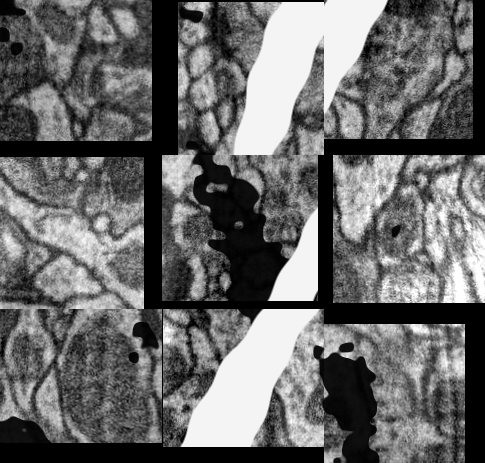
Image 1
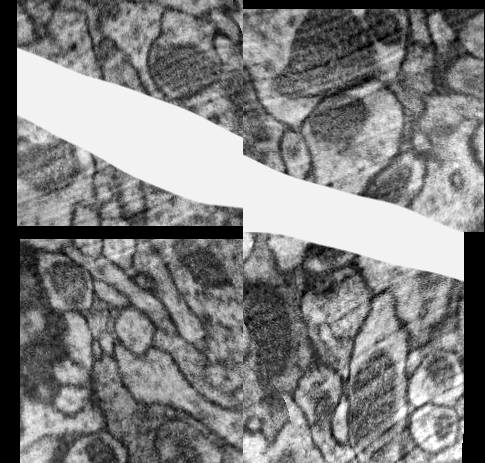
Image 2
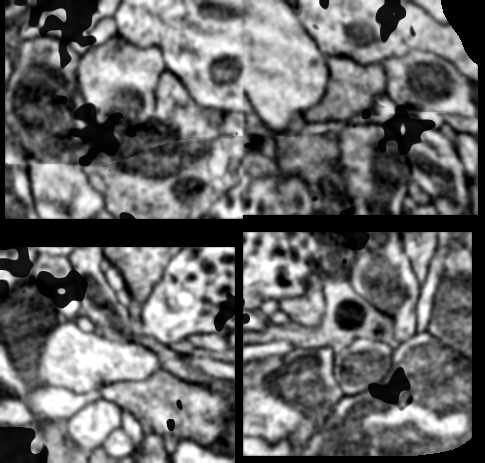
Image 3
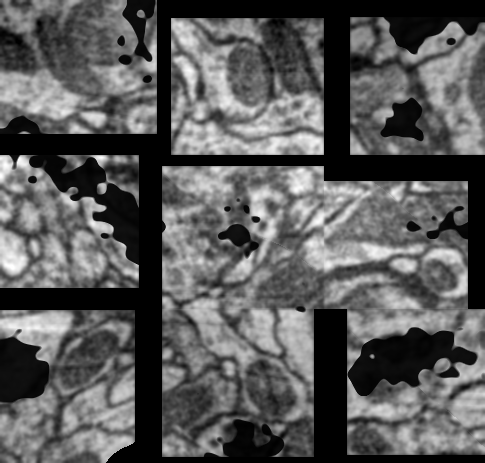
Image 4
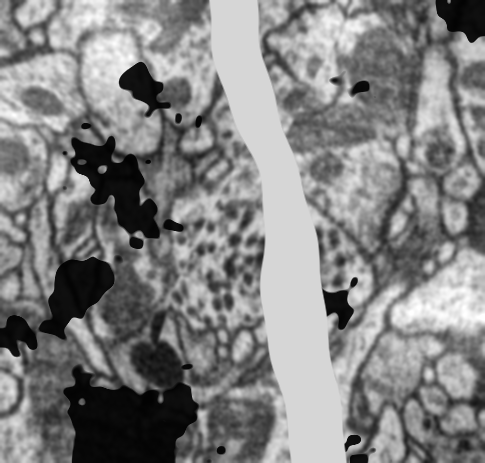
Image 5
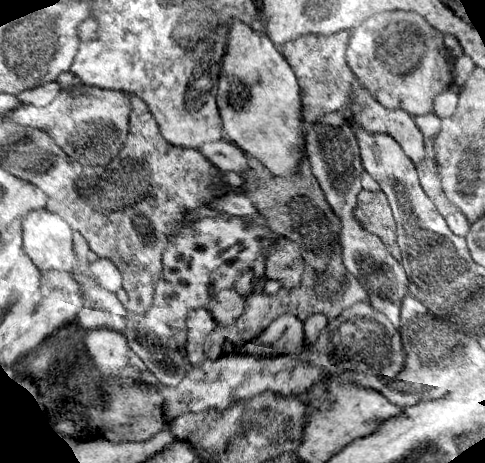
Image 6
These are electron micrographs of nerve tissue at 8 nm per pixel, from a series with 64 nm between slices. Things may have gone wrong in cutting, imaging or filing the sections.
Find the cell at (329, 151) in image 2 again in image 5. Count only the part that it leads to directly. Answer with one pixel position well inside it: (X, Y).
(125, 119)

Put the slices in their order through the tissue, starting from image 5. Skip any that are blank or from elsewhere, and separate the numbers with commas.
5, 3, 6, 4, 1, 2

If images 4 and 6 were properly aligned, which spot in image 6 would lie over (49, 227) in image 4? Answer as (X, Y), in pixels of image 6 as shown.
(170, 341)

